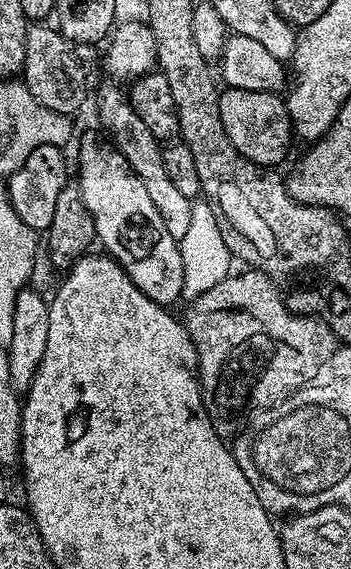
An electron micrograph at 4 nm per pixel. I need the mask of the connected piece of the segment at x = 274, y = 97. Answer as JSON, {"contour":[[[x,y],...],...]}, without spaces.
{"contour":[[[227,87],[219,92],[219,112],[221,113],[221,125],[229,137],[229,141],[249,161],[253,161],[259,167],[278,168],[278,163],[287,155],[291,147],[293,132],[291,130],[291,118],[287,112],[287,104],[284,96],[275,91],[254,91],[253,89],[237,89]]]}

